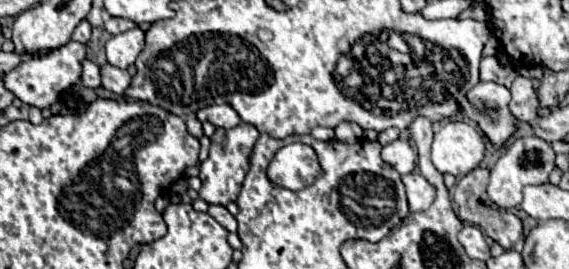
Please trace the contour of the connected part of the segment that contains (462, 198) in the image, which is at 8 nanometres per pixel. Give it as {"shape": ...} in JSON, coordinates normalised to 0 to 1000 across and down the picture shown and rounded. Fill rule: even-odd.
{"shape":[[[837,621],[830,643],[808,658],[801,673],[801,695],[798,695],[798,747],[805,762],[805,807],[808,822],[815,829],[826,829],[826,836],[837,836],[844,844],[854,874],[861,874],[872,903],[879,903],[886,926],[900,926],[900,911],[917,881],[917,822],[896,792],[896,784],[886,784],[879,777],[872,755],[865,755],[854,725],[854,688],[858,688],[858,651],[861,636],[851,628],[851,621]]]}

